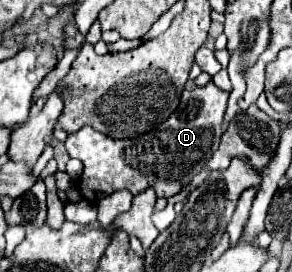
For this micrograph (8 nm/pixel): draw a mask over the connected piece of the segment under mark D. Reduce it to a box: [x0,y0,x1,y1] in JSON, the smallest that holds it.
[65,80,229,204]

